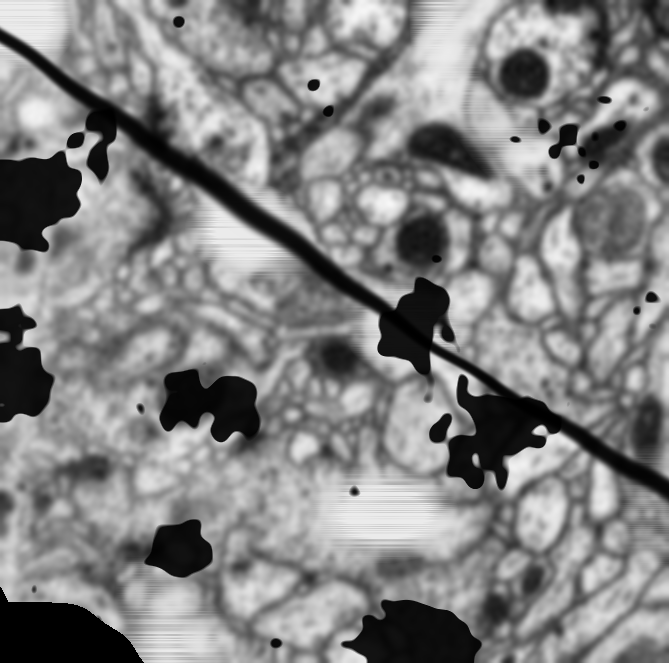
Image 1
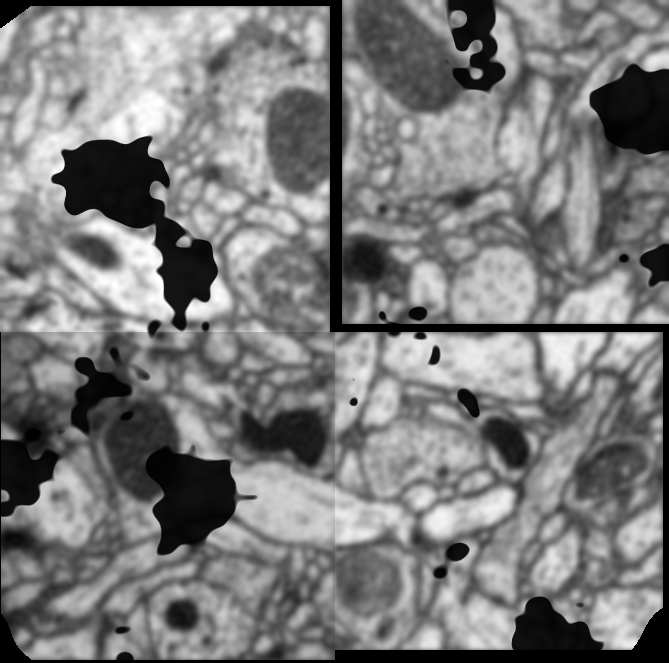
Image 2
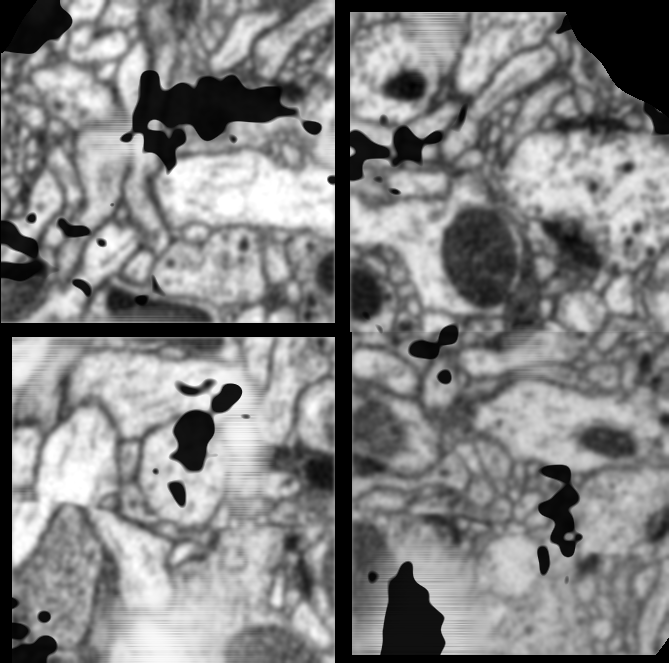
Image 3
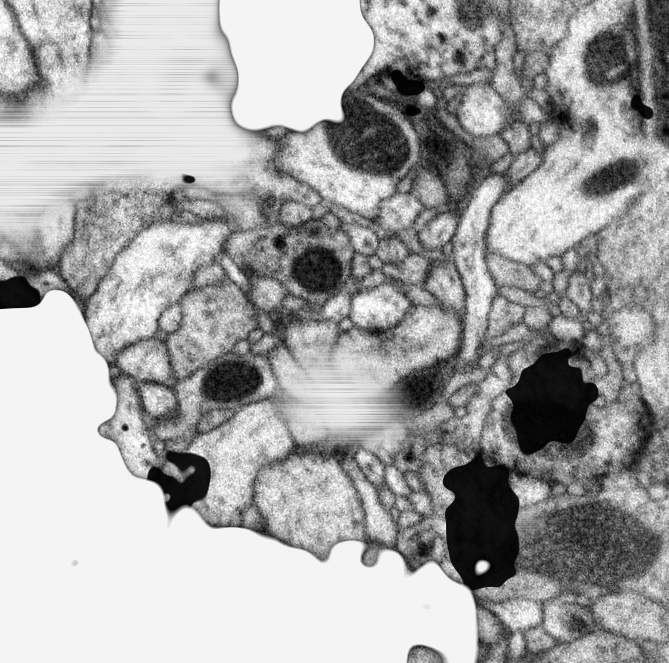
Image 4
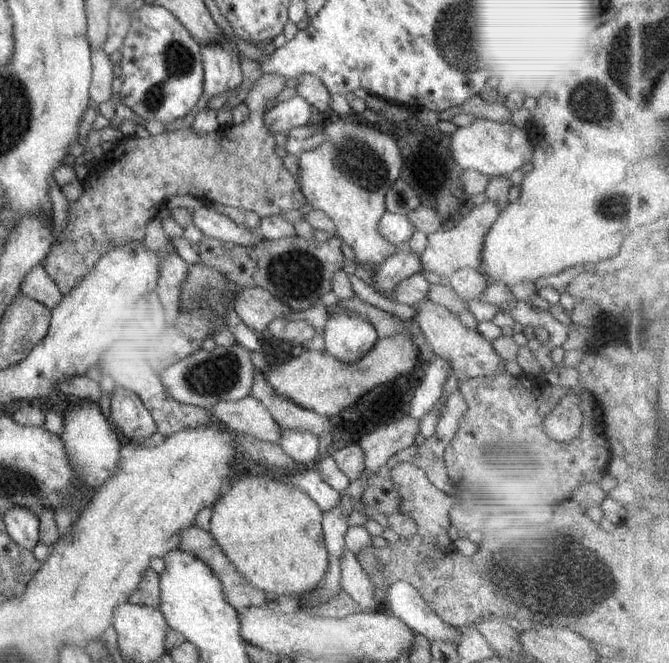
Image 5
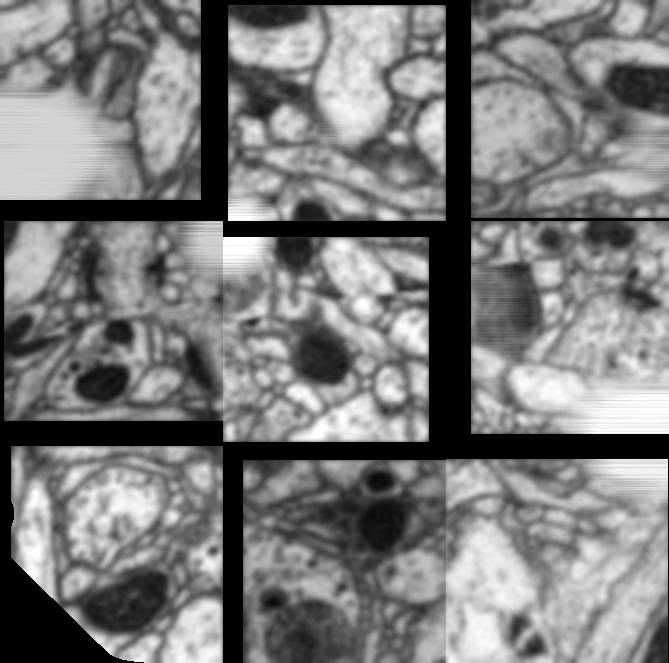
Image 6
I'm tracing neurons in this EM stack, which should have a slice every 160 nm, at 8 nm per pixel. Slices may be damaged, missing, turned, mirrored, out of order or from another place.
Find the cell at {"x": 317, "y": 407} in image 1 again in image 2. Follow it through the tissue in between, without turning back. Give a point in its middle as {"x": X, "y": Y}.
{"x": 428, "y": 289}

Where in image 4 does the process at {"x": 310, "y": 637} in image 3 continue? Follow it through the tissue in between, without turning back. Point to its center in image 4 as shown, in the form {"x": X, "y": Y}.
{"x": 525, "y": 492}

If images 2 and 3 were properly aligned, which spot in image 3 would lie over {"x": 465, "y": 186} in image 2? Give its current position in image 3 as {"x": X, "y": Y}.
{"x": 192, "y": 555}

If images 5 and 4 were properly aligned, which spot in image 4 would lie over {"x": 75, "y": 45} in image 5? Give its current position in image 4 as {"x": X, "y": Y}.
{"x": 83, "y": 51}

